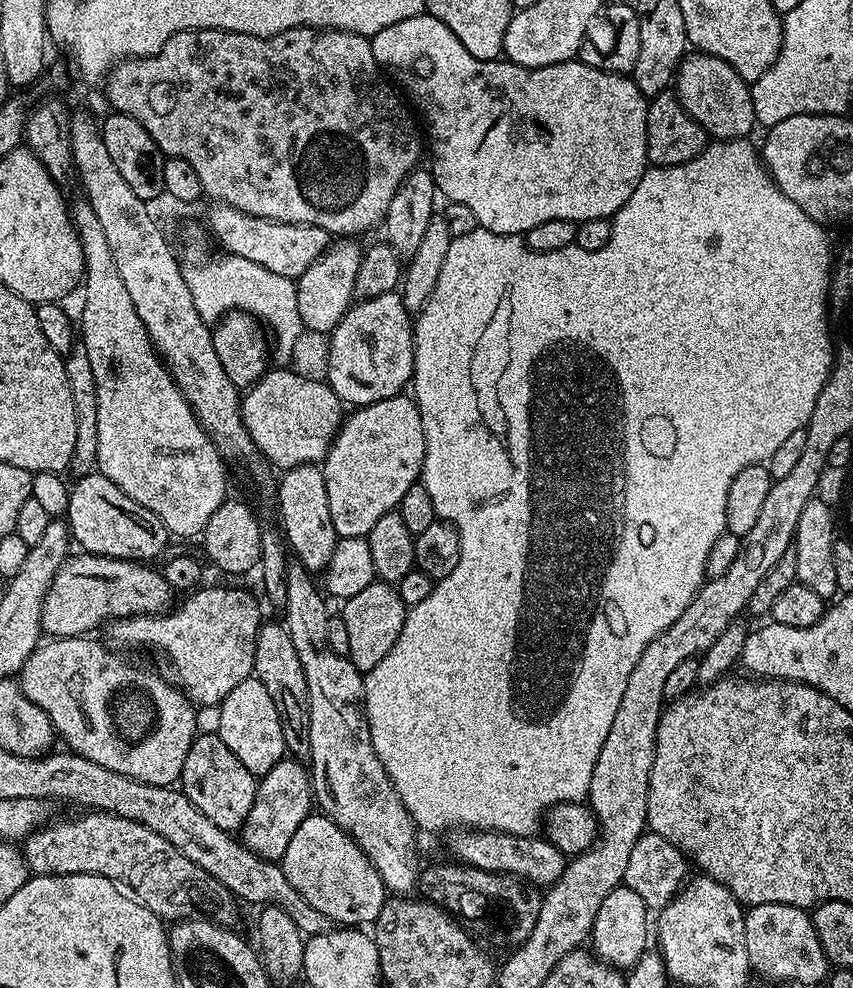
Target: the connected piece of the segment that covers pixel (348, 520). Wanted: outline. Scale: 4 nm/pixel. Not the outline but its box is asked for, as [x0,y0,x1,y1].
[322,395,426,534]

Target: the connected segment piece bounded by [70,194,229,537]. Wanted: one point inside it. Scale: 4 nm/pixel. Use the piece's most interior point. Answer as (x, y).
(155, 451)

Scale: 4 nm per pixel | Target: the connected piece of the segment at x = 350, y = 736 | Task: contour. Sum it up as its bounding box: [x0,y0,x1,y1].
[282,562,422,894]

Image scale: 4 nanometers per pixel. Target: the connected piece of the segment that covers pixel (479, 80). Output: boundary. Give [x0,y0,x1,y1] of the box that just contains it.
[370,14,650,237]

